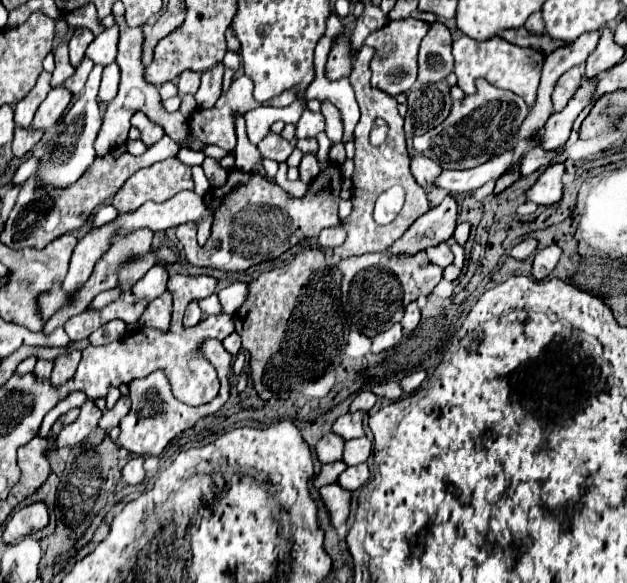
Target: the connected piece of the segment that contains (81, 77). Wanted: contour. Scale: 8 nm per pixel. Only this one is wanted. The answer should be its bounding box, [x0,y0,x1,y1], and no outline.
[64,57,94,95]

